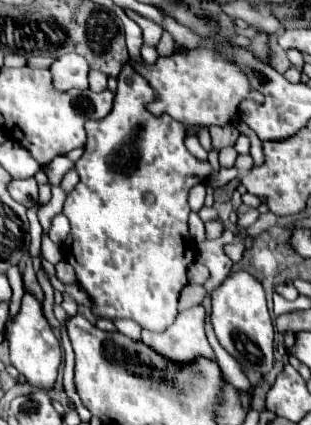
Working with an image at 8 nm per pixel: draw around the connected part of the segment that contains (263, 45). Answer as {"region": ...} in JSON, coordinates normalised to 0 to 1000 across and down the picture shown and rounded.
{"region":[[[833,73],[826,87],[807,92],[807,106],[794,111],[820,134],[846,139],[846,144],[865,144],[865,82],[852,73]]]}

